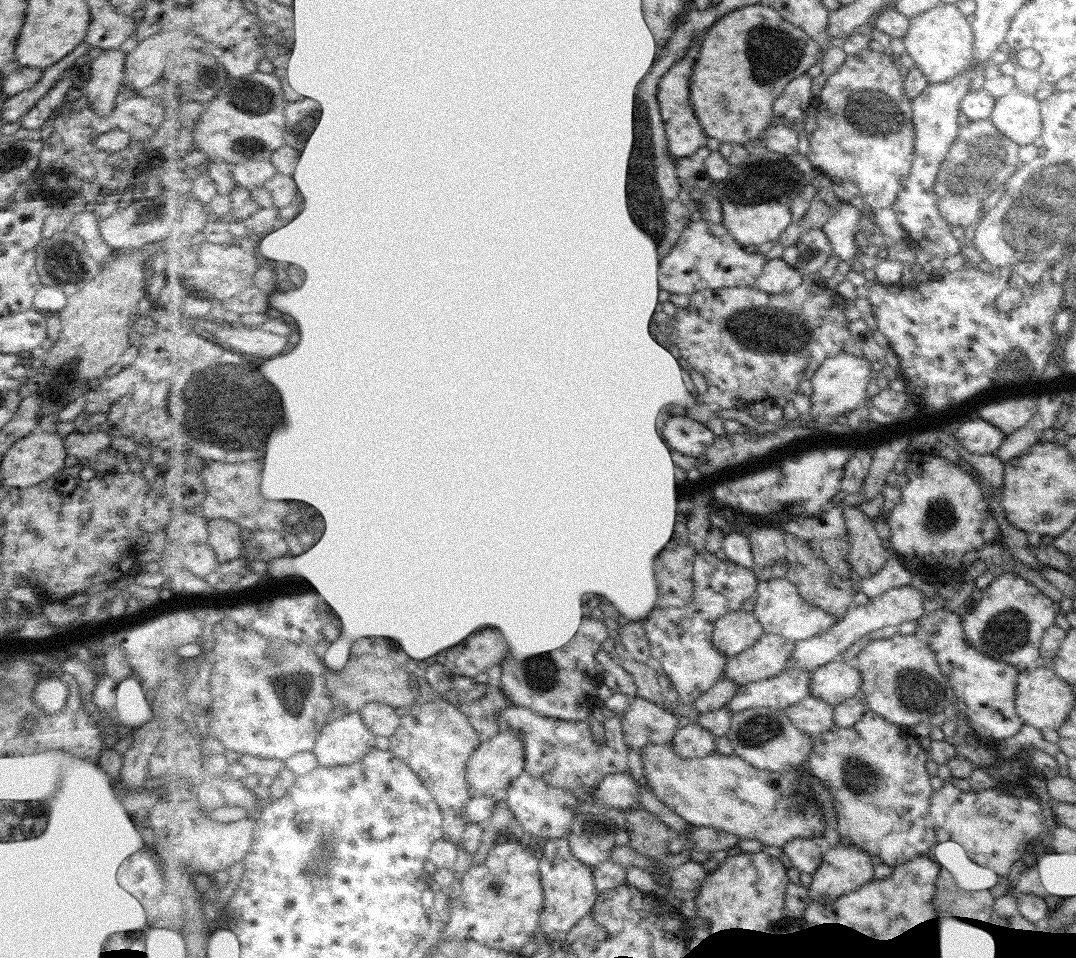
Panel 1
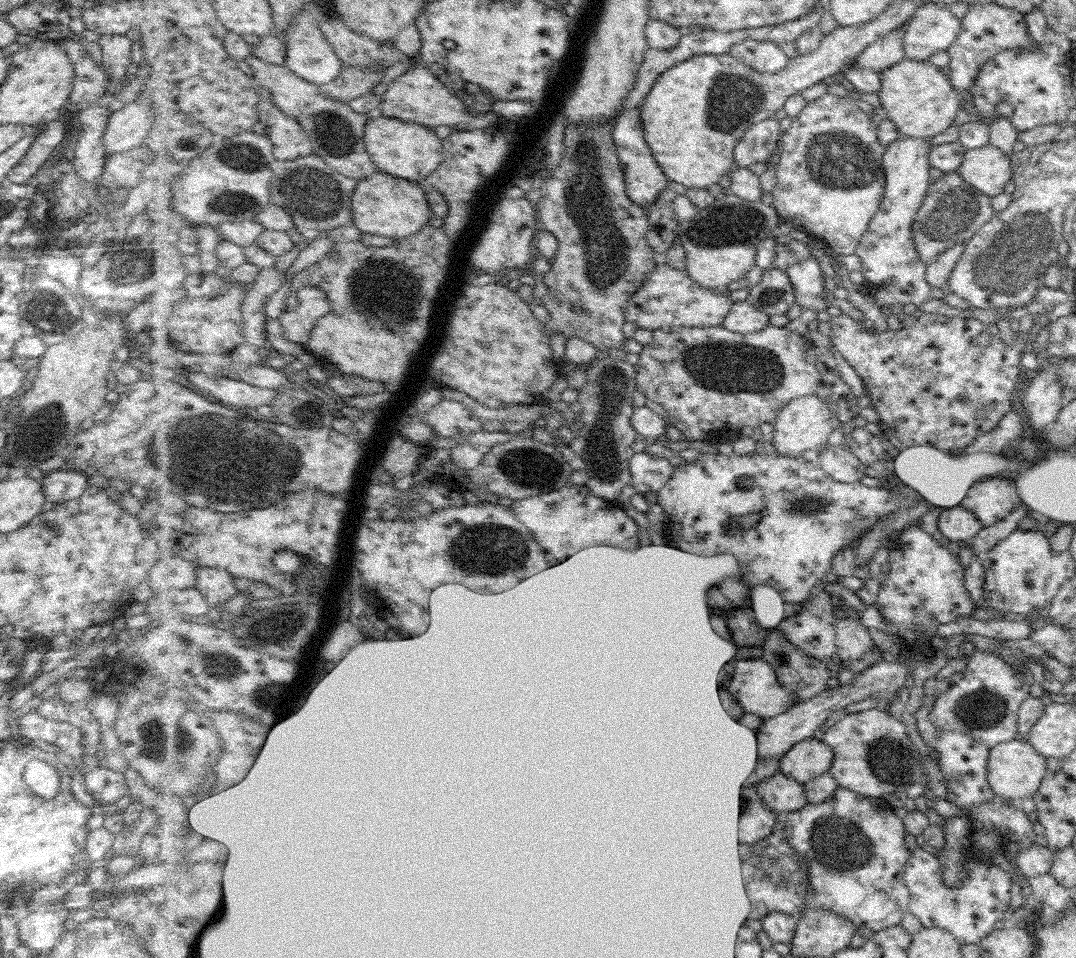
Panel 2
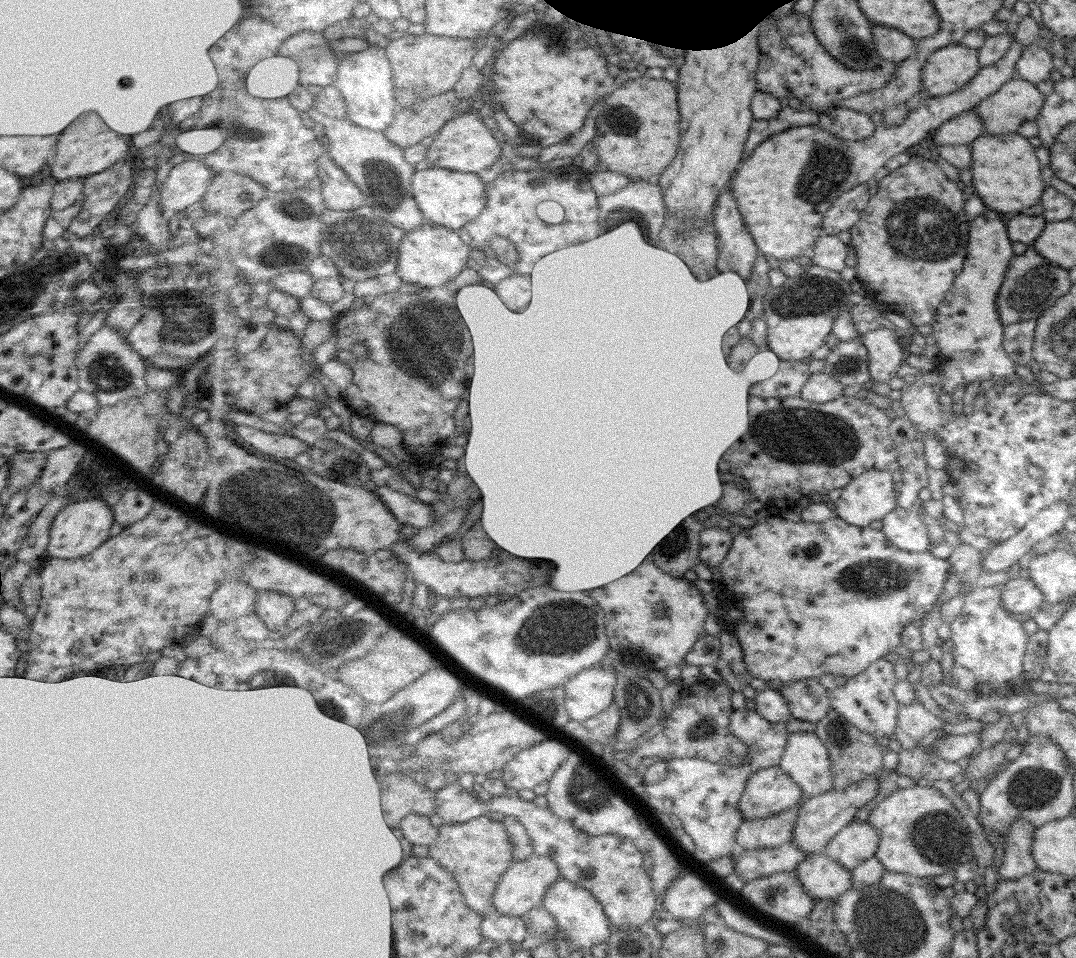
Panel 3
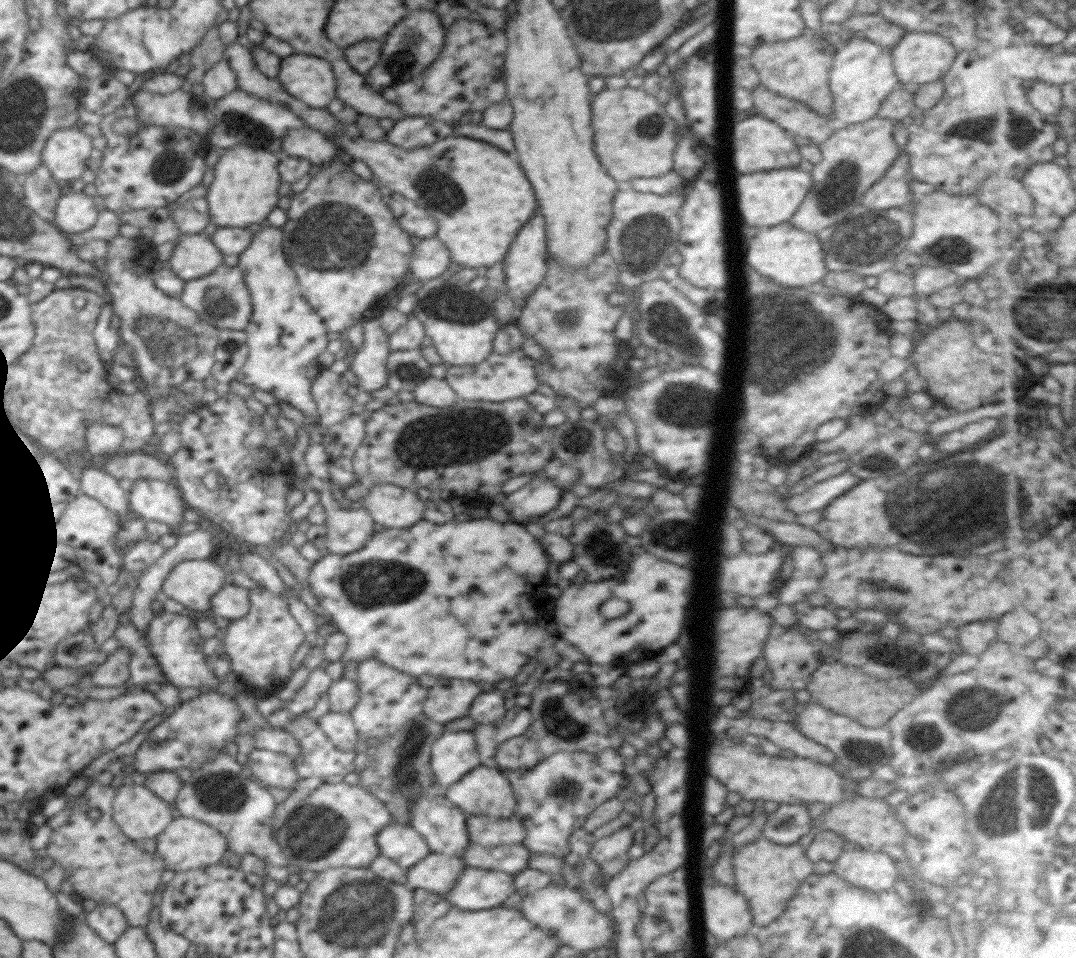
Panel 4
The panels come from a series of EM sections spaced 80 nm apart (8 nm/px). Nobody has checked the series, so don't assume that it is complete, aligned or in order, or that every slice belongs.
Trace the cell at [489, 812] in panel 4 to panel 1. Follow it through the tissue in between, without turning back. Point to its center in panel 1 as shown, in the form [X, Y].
[737, 631]

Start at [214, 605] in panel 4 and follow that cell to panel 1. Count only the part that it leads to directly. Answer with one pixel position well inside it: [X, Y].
[978, 436]

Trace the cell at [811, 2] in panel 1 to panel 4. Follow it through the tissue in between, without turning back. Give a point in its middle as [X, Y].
[412, 132]

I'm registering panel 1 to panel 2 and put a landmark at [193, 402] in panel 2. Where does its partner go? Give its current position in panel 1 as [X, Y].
[205, 352]

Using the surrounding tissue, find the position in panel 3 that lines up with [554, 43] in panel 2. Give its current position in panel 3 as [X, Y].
[603, 86]

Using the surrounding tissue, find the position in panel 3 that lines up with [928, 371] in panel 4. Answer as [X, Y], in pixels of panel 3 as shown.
[295, 375]

